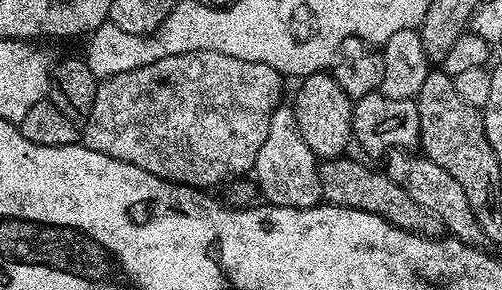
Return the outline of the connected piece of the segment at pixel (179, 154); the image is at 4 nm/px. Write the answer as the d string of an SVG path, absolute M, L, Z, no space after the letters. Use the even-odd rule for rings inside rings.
M192 51L171 57L162 57L156 63L136 67L136 71L124 71L115 77L107 77L96 91L96 99L92 103L92 111L86 117L80 129L80 141L92 151L100 151L100 155L108 155L112 159L120 159L124 163L132 163L132 167L140 167L140 171L148 171L162 181L175 181L178 185L190 185L194 189L209 190L209 185L218 185L225 177L239 178L251 172L256 163L256 155L260 155L260 147L268 136L268 123L274 110L278 108L282 97L283 74L273 69L268 63L256 63L248 59L236 59L232 55L224 55L220 51Z

